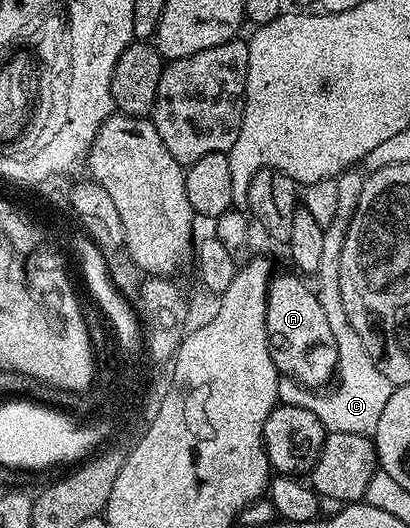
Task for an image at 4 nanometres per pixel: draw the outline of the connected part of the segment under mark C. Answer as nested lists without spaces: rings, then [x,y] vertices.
[[[350,168],[343,172],[336,179],[338,185],[338,200],[336,215],[332,222],[324,227],[323,255],[320,258],[320,267],[314,274],[314,280],[317,281],[315,293],[320,301],[320,307],[324,308],[324,315],[328,318],[328,323],[332,326],[332,333],[337,341],[337,361],[338,371],[336,382],[333,387],[321,390],[308,389],[297,384],[290,378],[281,378],[278,382],[278,399],[281,404],[304,407],[305,410],[312,411],[321,423],[327,429],[327,432],[342,434],[364,434],[369,436],[373,434],[376,424],[380,421],[381,412],[384,411],[385,404],[391,398],[391,391],[394,388],[386,375],[381,374],[380,369],[372,362],[372,357],[364,348],[364,343],[360,339],[358,332],[353,330],[352,323],[345,314],[344,303],[340,296],[340,254],[344,247],[344,239],[347,237],[348,227],[354,218],[356,207],[359,206],[360,194],[363,190],[365,174],[358,172],[357,168]]]

